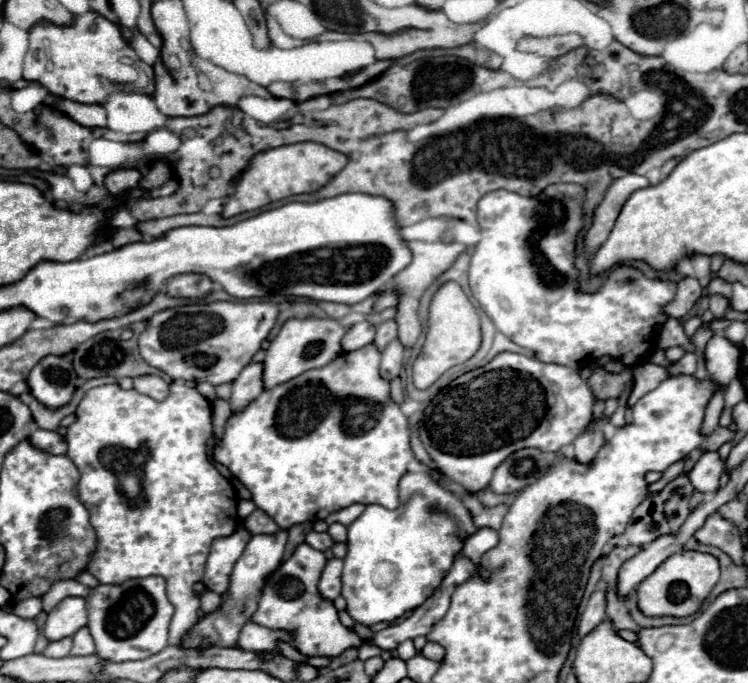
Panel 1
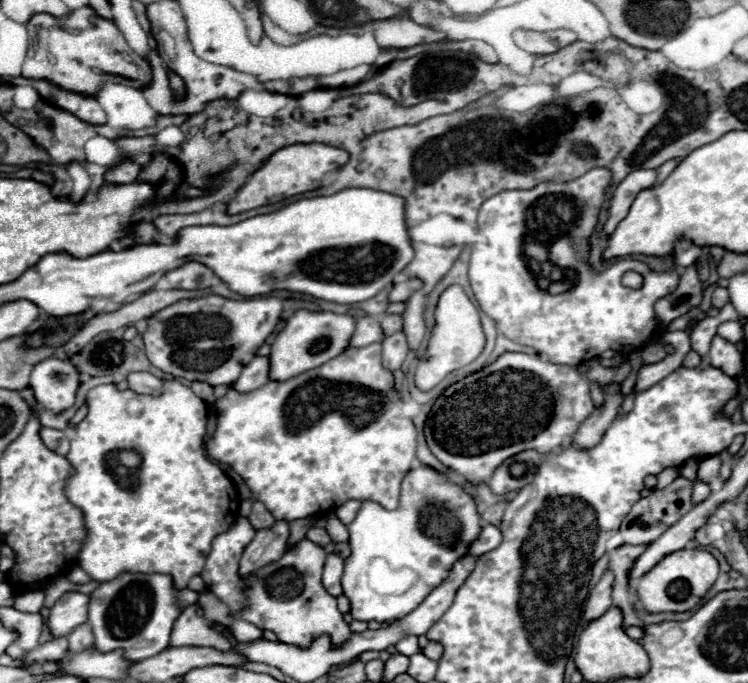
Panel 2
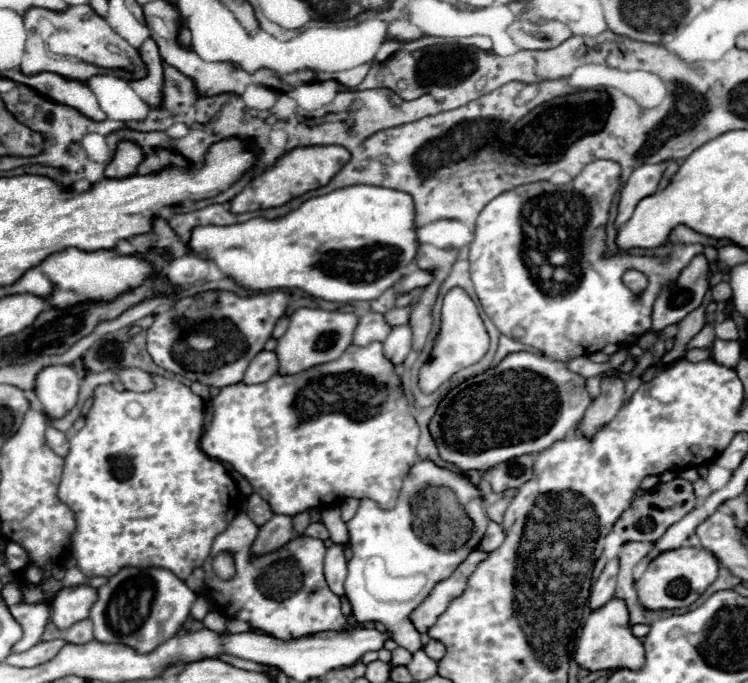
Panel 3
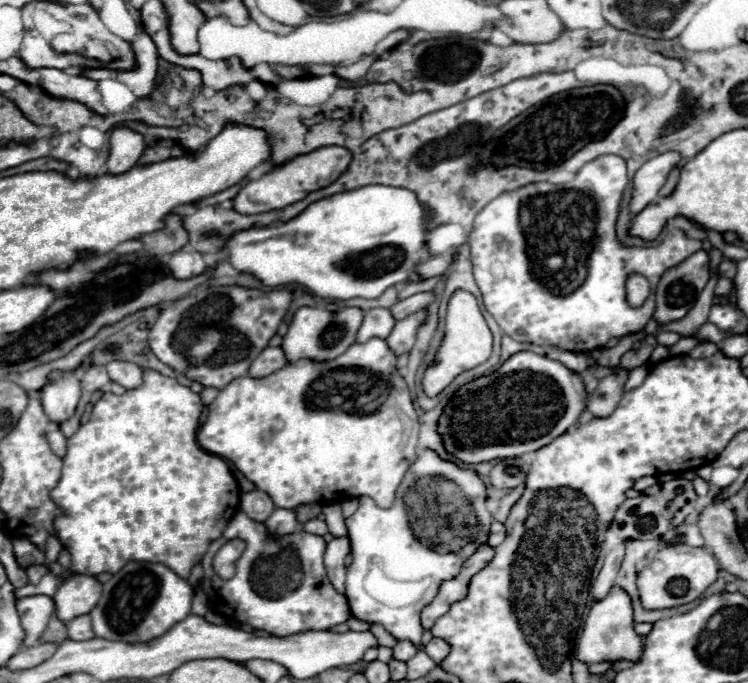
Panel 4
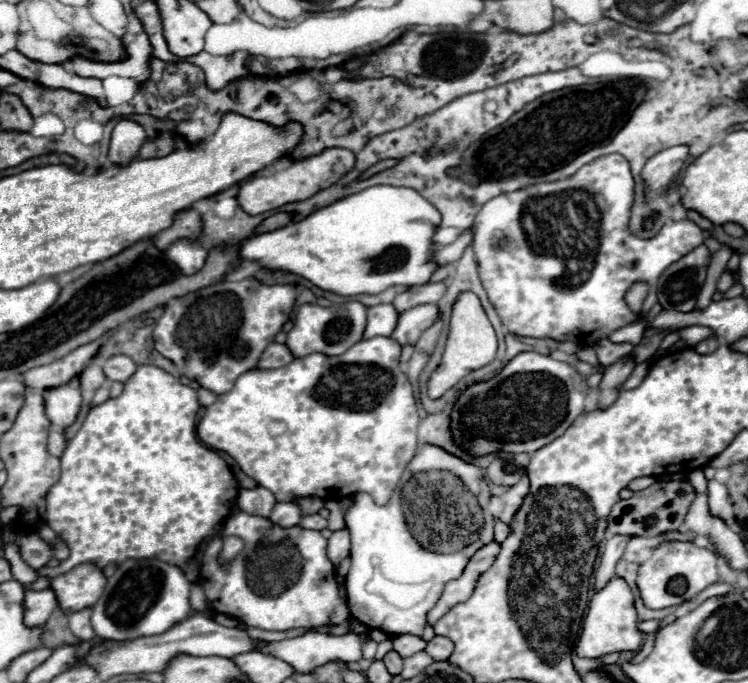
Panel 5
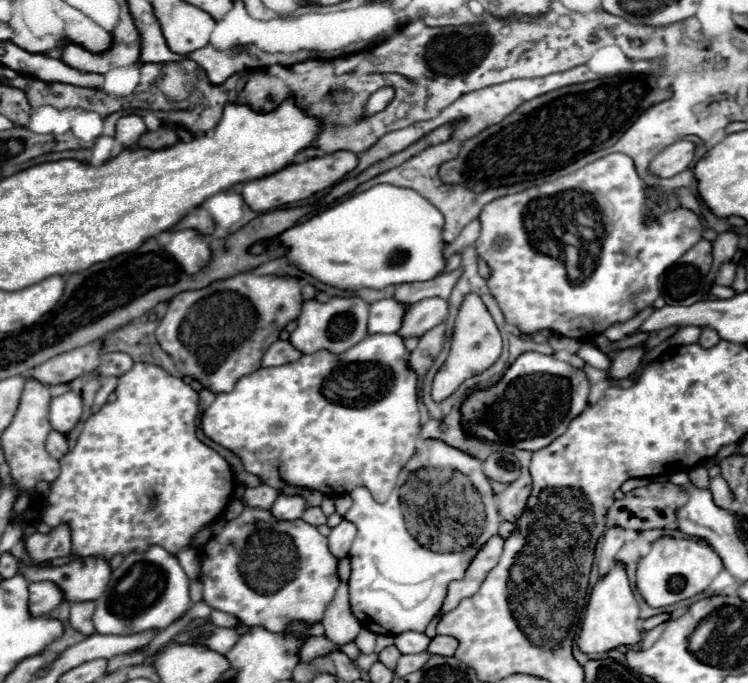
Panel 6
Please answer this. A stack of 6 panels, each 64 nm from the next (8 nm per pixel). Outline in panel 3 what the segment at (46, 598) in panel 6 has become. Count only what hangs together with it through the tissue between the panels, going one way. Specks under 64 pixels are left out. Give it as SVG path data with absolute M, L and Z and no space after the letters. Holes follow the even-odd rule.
M46 602L36 604L36 606L16 604L16 606L10 606L8 610L24 630L22 640L14 644L12 652L26 652L26 650L30 650L32 646L36 646L40 642L40 636L44 632L48 616L50 616L50 606Z

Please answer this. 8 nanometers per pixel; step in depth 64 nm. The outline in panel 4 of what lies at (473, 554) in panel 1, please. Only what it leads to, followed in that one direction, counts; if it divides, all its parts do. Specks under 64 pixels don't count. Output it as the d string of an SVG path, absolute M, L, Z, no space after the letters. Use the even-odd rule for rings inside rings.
M492 522L492 526L490 526L490 536L488 536L488 546L490 548L496 548L502 540L504 540L504 536L506 536L506 530L504 530L504 526L500 524L500 522Z

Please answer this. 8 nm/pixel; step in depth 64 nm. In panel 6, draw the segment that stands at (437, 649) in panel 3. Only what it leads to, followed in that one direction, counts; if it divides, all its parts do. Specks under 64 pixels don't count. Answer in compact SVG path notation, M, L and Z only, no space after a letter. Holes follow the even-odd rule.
M436 636L432 638L428 646L428 654L438 654L438 656L454 656L454 650L458 648L456 640L452 636Z

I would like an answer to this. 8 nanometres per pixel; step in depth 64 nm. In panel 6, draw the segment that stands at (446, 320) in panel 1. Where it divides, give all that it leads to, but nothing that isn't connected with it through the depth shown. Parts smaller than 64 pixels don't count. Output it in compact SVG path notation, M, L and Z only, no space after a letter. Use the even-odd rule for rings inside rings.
M466 294L464 302L458 310L456 322L454 322L448 358L442 364L442 368L436 372L434 382L432 382L432 398L436 402L440 402L446 396L450 396L466 378L490 368L498 360L500 352L502 352L502 338L500 338L500 332L490 316L490 312L484 308L478 294Z

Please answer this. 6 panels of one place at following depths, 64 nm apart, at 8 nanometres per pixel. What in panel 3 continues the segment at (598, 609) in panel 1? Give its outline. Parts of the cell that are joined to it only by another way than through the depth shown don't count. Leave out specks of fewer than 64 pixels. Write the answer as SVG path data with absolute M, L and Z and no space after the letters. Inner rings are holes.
M610 560L604 568L604 572L600 574L598 582L592 586L590 592L590 610L598 610L602 608L608 600L614 598L614 590L616 590L616 574L618 574L618 564L616 560Z

